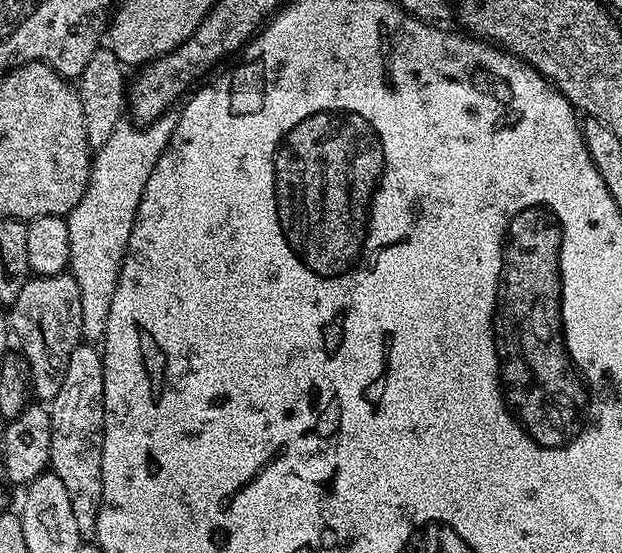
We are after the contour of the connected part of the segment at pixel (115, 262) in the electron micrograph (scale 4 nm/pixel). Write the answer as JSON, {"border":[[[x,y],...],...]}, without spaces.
{"border":[[[167,112],[154,122],[143,126],[131,124],[126,120],[119,122],[116,132],[112,132],[112,136],[93,155],[90,183],[86,185],[80,204],[76,204],[76,208],[72,208],[72,212],[65,215],[68,224],[68,248],[70,249],[68,272],[76,280],[76,288],[80,288],[82,336],[87,343],[98,344],[105,339],[108,312],[112,312],[112,296],[116,296],[116,284],[120,276],[122,259],[126,257],[126,245],[132,228],[138,220],[138,205],[144,196],[148,176],[152,176],[152,168],[156,168],[156,160],[160,160],[172,136],[175,121],[175,115]]]}

